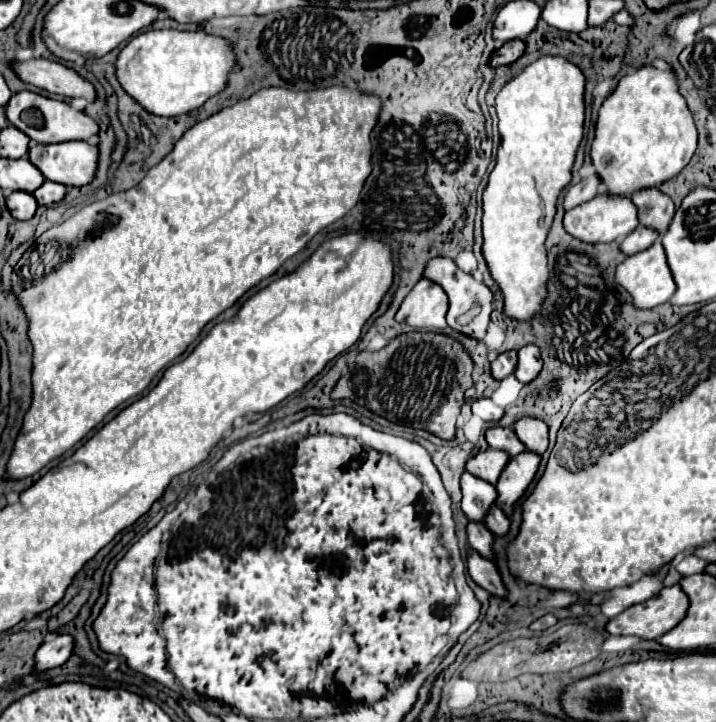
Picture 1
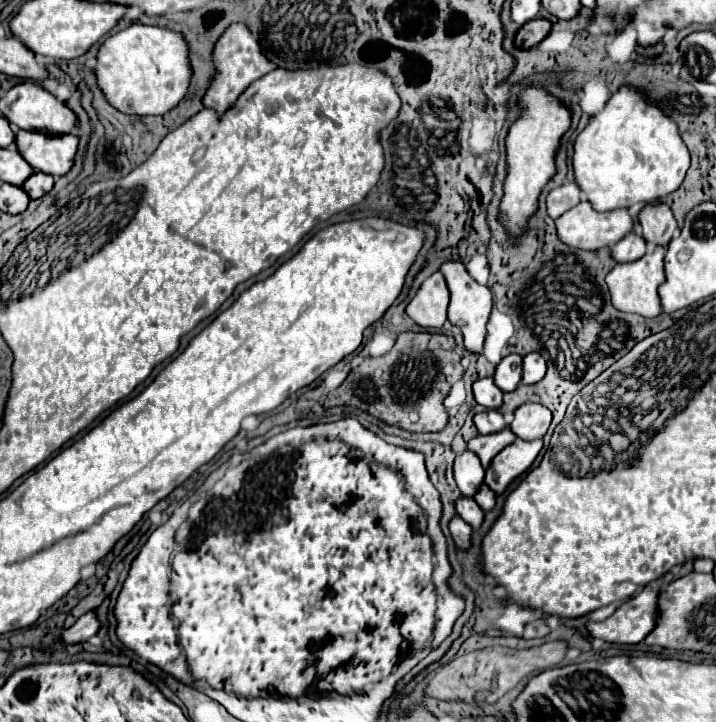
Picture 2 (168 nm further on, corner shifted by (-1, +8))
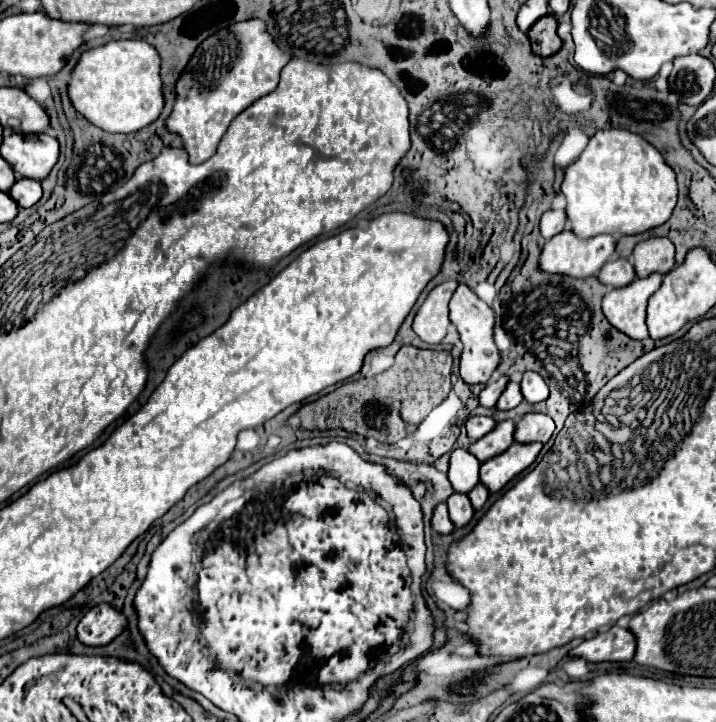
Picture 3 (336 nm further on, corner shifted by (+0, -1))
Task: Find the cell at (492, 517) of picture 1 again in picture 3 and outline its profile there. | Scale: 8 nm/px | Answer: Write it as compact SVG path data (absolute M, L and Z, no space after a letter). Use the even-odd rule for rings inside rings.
M478 484L478 486L468 494L468 498L470 498L474 510L482 510L482 506L484 506L486 500L488 500L488 488L486 488L484 484Z

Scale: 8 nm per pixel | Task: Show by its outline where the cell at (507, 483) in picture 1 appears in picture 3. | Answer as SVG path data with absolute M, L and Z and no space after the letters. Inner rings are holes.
M514 442L504 454L486 460L480 466L480 482L492 492L500 492L512 478L524 472L542 450L542 444L518 444Z

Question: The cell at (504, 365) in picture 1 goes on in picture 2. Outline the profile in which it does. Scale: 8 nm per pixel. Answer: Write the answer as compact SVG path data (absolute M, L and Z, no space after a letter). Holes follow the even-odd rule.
M507 355L497 365L493 379L495 379L495 385L503 393L515 391L515 387L519 387L519 383L521 383L521 357L519 355Z

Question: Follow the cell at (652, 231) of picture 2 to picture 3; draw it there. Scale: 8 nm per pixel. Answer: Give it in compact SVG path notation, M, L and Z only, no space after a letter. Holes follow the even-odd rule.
M648 238L638 242L632 252L632 264L636 268L636 276L644 278L652 272L666 274L674 268L674 244L670 238Z

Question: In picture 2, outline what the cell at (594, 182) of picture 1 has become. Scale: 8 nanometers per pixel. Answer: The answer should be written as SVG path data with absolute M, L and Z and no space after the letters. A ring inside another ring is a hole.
M575 183L557 187L557 189L553 189L547 195L547 215L551 219L557 219L565 211L569 211L571 207L575 207L579 201L581 201L581 191L579 191L579 187Z

